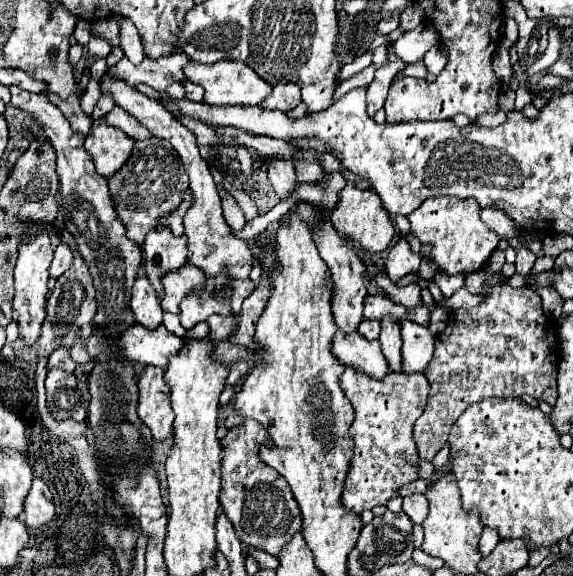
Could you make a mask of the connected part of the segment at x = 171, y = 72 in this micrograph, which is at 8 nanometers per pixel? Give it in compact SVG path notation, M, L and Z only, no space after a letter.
M175 52L173 56L165 56L161 60L145 58L139 66L135 66L127 58L123 58L119 64L111 66L107 72L113 72L113 76L121 76L123 80L129 80L129 84L133 84L133 86L147 84L147 86L155 88L157 92L163 92L173 80L187 82L187 78L183 74L183 66L189 62L191 62L191 58L185 52Z

